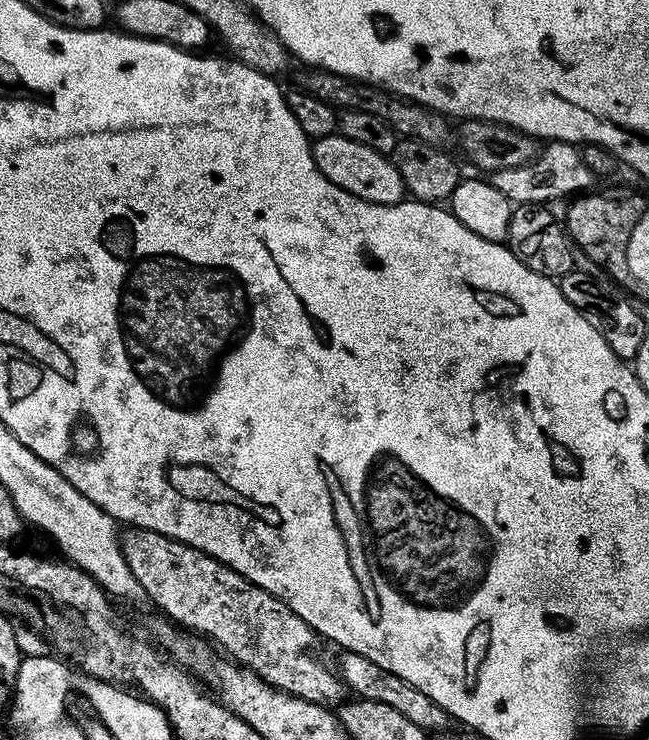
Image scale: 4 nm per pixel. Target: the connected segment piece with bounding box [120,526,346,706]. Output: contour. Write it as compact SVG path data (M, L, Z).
M125 527L120 536L120 549L126 558L126 566L130 566L134 578L138 578L142 585L142 590L146 590L149 601L153 605L156 603L169 616L165 617L173 625L189 633L199 634L215 645L227 659L236 661L243 668L249 668L254 675L262 677L279 692L301 696L303 700L308 700L312 704L325 706L339 705L345 699L344 681L329 665L328 669L312 653L312 647L315 646L316 640L318 641L317 633L313 632L306 621L298 618L294 610L290 610L286 601L254 586L254 582L242 578L242 574L238 574L230 566L210 558L210 554L194 546L186 546L182 542L166 538L154 530Z

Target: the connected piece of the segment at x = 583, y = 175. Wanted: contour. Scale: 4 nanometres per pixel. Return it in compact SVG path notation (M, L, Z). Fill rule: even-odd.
M553 140L543 145L542 151L535 160L531 160L526 166L514 166L510 170L498 170L491 173L490 182L513 205L539 204L541 206L551 205L551 200L564 200L575 198L587 193L592 183L597 183L596 177L586 166L583 151L575 144L567 144L561 140Z

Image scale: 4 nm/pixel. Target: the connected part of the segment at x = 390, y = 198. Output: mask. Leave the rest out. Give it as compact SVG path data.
M333 134L315 141L312 145L312 157L326 174L334 186L354 194L371 204L398 204L405 199L406 187L402 174L398 172L385 153L378 150L370 150L370 146L362 146L362 142L354 142L350 138L339 134Z

